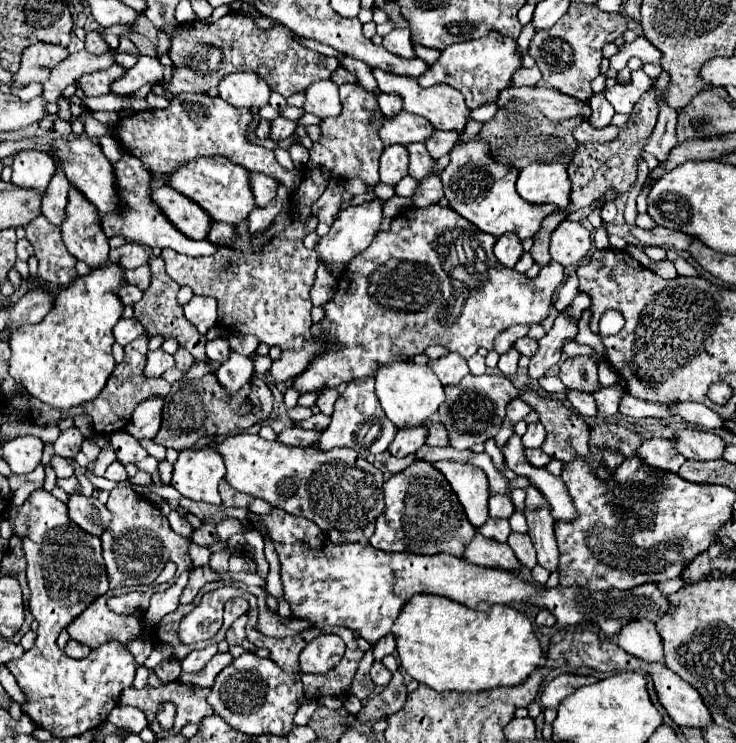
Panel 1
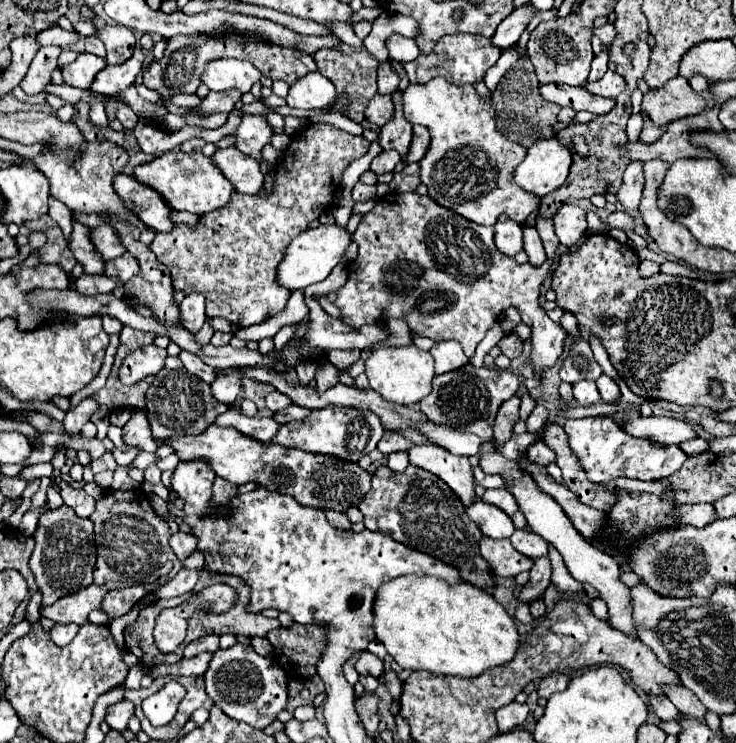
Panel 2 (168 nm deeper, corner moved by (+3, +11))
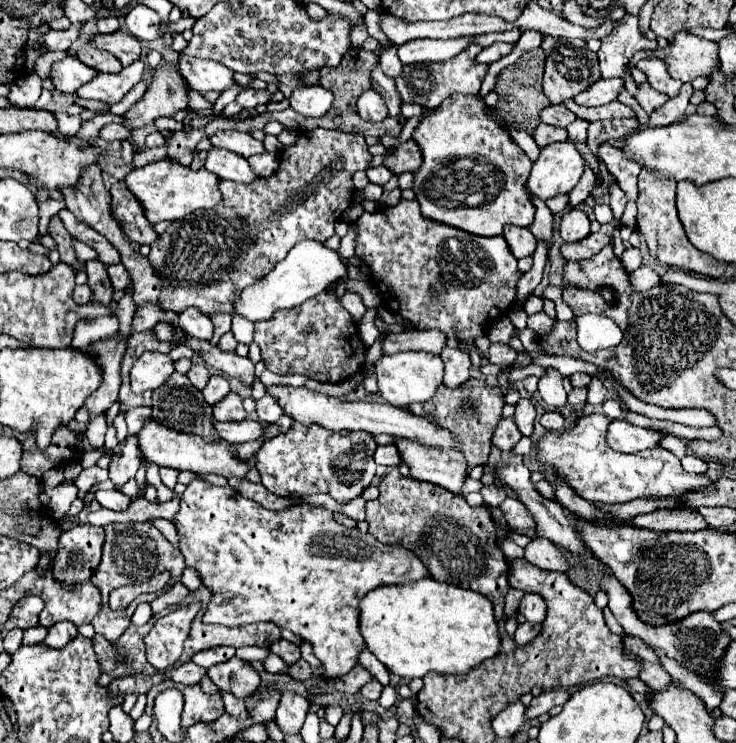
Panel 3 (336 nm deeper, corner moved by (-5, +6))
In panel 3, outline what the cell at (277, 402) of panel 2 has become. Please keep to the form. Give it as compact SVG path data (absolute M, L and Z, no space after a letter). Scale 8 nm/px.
M268 395L256 401L256 413L258 413L260 423L274 423L282 415L280 405L276 405L276 401L272 401L272 397Z

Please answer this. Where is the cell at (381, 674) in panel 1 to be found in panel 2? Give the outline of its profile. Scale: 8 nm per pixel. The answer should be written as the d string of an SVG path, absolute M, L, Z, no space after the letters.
M364 650L360 654L360 660L356 662L356 670L358 670L358 674L370 674L370 676L380 678L384 672L384 662L380 658L376 658L374 654L370 654L368 650Z

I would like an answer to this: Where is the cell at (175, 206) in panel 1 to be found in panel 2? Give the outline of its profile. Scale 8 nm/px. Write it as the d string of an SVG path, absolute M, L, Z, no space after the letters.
M120 174L116 176L116 192L136 208L136 214L144 224L148 224L154 232L170 232L176 222L172 220L172 208L166 204L166 200L150 186L138 182L132 176Z

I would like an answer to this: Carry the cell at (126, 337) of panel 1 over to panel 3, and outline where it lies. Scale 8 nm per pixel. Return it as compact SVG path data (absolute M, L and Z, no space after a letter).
M114 315L94 317L94 319L82 319L74 327L72 347L76 347L76 349L88 347L90 343L94 343L98 339L114 337L116 331L118 331L118 319Z

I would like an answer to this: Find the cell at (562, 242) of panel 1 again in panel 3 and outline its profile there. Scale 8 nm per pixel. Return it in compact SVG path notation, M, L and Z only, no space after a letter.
M568 209L560 221L560 237L568 243L582 241L590 233L590 221L584 211Z

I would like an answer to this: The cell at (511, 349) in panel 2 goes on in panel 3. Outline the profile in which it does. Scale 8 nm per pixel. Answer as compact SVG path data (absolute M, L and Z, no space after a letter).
M490 343L490 351L488 351L488 359L494 365L502 365L508 367L512 365L512 361L516 359L516 351L506 345L506 343Z

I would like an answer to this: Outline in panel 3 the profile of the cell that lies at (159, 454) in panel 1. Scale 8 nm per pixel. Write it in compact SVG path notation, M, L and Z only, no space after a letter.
M214 421L214 427L216 427L220 439L224 439L228 443L246 443L246 441L258 439L264 431L264 427L258 421L242 421L240 425Z

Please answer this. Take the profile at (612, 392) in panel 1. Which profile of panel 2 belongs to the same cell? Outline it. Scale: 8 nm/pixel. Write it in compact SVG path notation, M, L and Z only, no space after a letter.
M580 380L574 384L574 400L582 406L590 406L600 402L600 392L594 380Z

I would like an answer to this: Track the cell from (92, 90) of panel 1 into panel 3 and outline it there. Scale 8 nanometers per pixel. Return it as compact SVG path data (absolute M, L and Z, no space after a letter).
M68 55L66 59L52 65L50 81L54 83L54 89L60 93L74 93L80 85L92 81L98 73L94 69L88 69L84 63L76 61L76 57Z

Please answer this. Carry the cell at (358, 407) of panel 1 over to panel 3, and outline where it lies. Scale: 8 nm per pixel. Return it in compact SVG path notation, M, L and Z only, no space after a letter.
M292 425L286 433L280 433L260 447L260 451L254 455L254 465L262 477L262 485L278 495L278 497L306 497L316 493L326 493L338 503L348 503L356 499L376 477L376 463L374 463L374 451L376 443L370 433L328 433L326 429L304 429L304 425Z

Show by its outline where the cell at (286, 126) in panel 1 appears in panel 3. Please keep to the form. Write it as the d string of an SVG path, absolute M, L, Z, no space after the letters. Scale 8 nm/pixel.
M218 131L218 133L210 135L208 139L214 147L224 147L228 151L234 151L234 153L242 155L242 157L250 157L250 155L256 155L256 153L264 151L262 141L252 139L244 131Z

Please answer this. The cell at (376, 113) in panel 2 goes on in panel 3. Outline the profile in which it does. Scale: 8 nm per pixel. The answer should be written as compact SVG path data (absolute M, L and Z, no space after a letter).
M372 89L360 95L360 99L356 101L356 111L364 121L384 121L384 117L388 117L384 99Z

